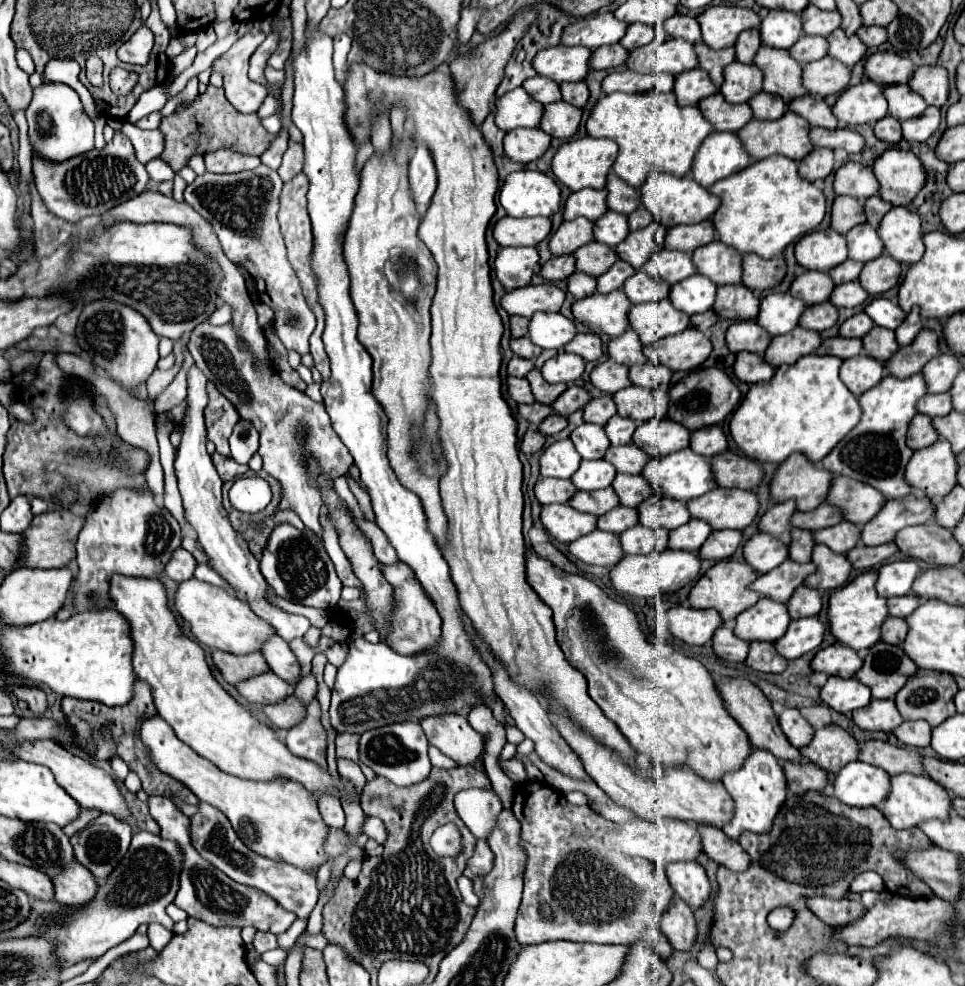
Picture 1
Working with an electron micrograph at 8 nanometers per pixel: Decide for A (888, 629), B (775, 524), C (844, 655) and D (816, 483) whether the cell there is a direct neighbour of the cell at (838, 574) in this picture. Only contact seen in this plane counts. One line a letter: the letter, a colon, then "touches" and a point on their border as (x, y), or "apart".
A: apart
B: apart
C: apart
D: apart

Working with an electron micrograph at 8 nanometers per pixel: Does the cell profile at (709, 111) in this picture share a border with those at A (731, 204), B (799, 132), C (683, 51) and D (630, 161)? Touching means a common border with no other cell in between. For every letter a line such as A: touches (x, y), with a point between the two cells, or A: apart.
A: apart
B: touches (745, 124)
C: apart
D: touches (704, 117)

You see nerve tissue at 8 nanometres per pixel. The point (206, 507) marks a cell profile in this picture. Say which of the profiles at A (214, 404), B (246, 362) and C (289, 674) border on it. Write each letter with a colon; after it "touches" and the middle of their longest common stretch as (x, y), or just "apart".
A: touches (204, 410)
B: touches (202, 371)
C: touches (281, 637)

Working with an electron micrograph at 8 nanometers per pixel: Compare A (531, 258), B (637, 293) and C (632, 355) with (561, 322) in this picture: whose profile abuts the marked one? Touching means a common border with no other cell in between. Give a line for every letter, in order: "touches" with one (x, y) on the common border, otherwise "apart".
A: apart
B: apart
C: apart

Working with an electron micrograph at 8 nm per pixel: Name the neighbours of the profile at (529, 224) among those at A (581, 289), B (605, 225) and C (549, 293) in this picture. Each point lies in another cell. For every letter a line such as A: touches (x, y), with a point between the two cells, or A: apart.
A: apart
B: apart
C: apart

